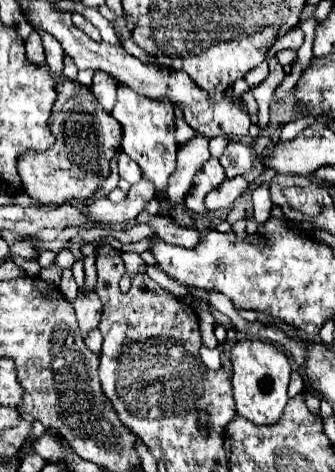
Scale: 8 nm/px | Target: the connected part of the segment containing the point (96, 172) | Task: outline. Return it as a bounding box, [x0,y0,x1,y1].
[16,79,120,203]

